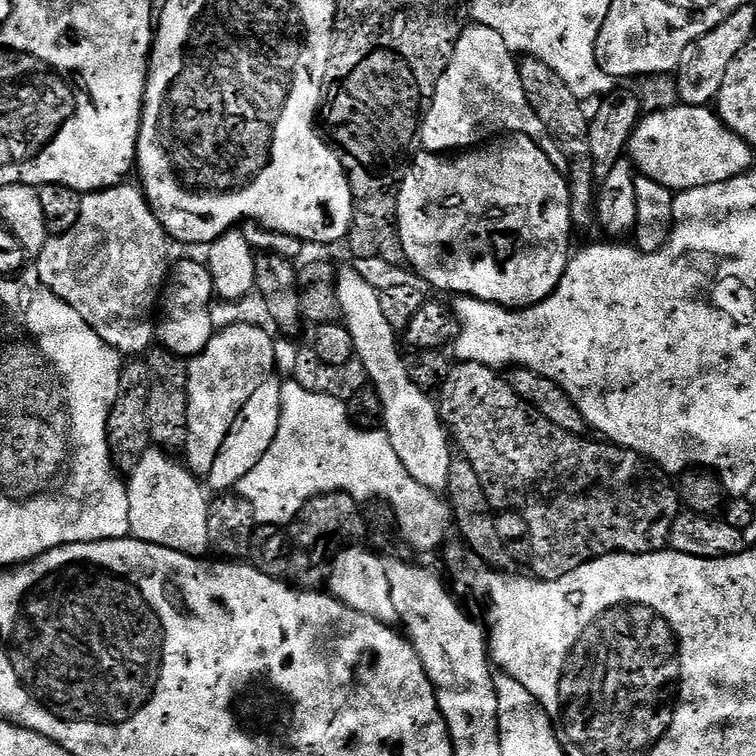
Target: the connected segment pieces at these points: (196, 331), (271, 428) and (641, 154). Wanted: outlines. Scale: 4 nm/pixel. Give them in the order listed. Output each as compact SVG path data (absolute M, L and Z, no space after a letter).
M180 260L171 265L168 279L158 301L158 323L154 336L159 347L173 352L181 358L197 356L208 345L214 335L212 328L212 279L208 273L207 263L196 260Z
M273 374L262 382L262 386L258 386L258 390L254 390L254 394L250 394L250 399L246 401L246 406L242 406L234 426L230 426L230 434L226 434L226 442L222 442L222 450L218 450L218 458L214 458L214 466L210 466L208 471L206 484L209 489L213 488L213 493L224 494L235 489L236 484L242 482L242 478L246 478L246 474L250 474L250 470L254 470L254 466L258 466L262 454L266 454L266 450L270 450L274 434L278 432L278 422L282 414L283 389L284 384L281 377Z
M681 103L670 108L649 111L633 128L626 152L641 175L671 188L676 194L698 186L710 186L714 182L726 182L747 172L754 164L754 149L742 138L738 138L738 134L731 132L711 107L699 108Z

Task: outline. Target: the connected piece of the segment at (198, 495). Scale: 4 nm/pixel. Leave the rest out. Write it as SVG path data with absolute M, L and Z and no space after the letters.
M150 446L140 456L128 474L126 487L128 490L127 504L130 511L130 534L138 540L149 544L160 545L163 548L177 550L187 556L203 557L210 548L209 538L209 499L206 498L203 483L195 477L183 463L174 462L162 448Z

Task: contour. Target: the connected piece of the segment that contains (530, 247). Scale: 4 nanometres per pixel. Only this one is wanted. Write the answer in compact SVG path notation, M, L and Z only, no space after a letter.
M504 134L499 137L500 144L489 143L463 154L437 154L435 152L417 151L416 161L408 168L400 192L396 197L395 231L400 232L400 248L408 259L408 264L425 280L425 285L433 284L440 292L456 292L460 296L472 296L476 300L485 300L491 304L503 304L506 308L528 308L531 304L540 304L556 289L570 259L568 247L572 244L572 195L568 193L568 181L565 173L552 165L545 149L535 143L529 136Z

